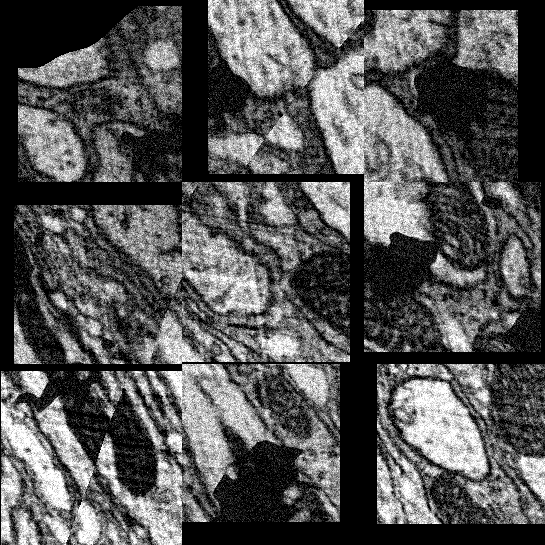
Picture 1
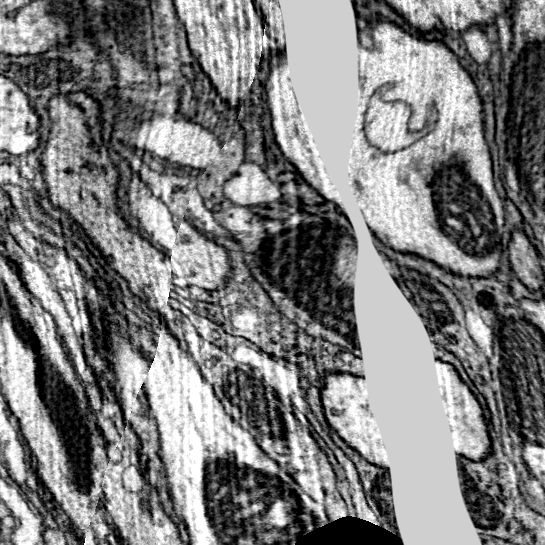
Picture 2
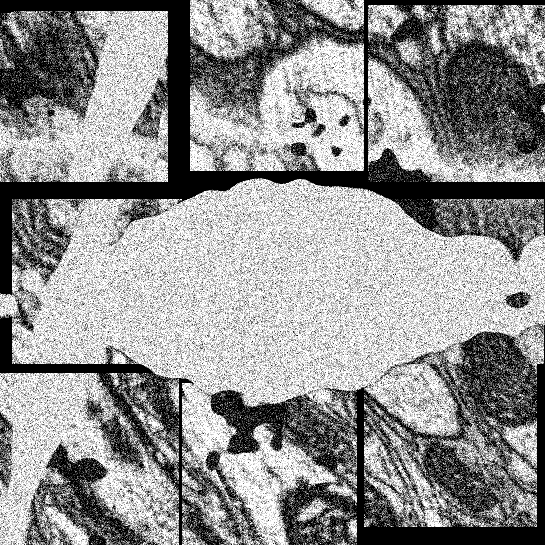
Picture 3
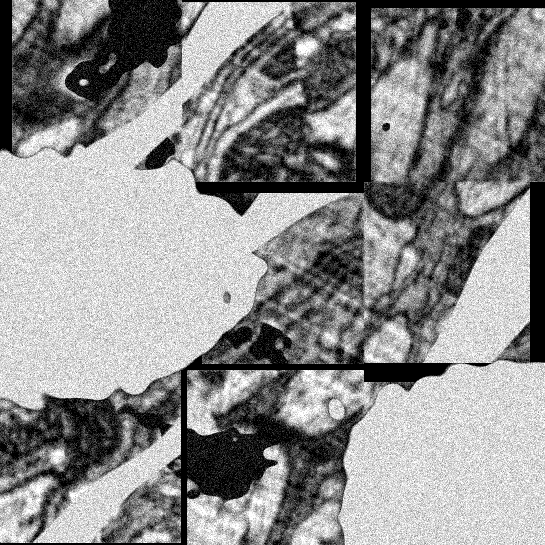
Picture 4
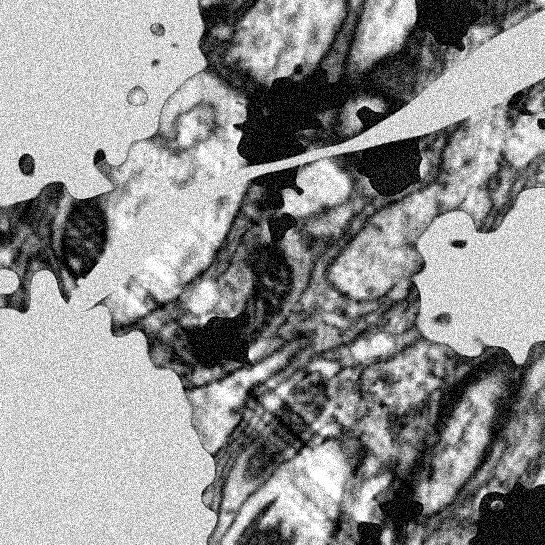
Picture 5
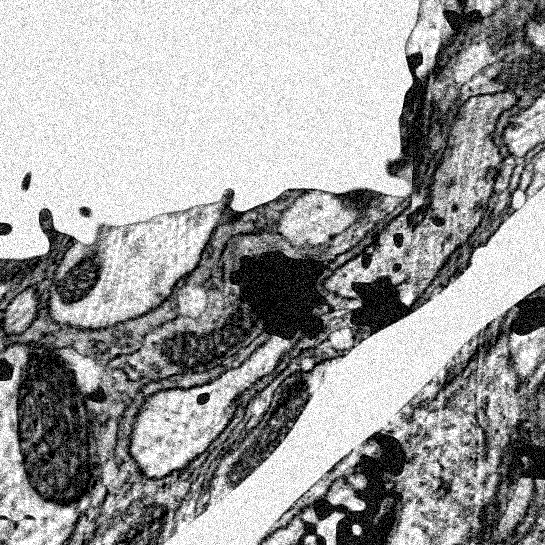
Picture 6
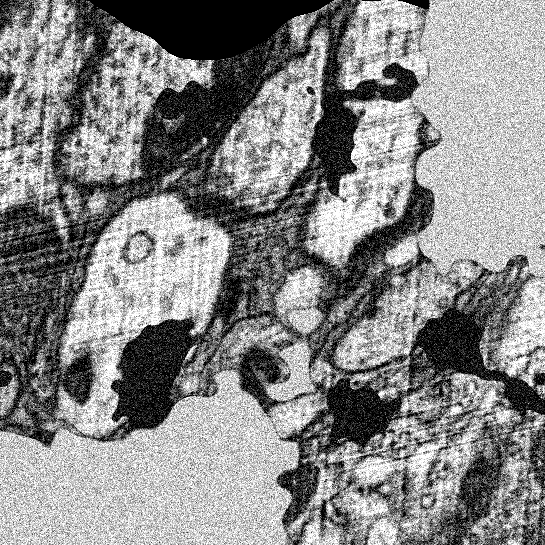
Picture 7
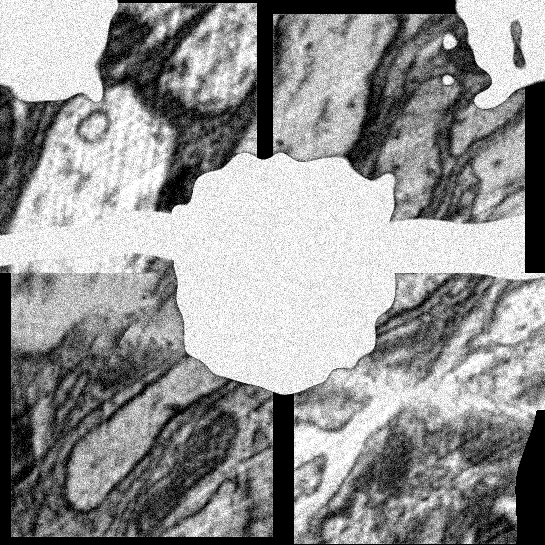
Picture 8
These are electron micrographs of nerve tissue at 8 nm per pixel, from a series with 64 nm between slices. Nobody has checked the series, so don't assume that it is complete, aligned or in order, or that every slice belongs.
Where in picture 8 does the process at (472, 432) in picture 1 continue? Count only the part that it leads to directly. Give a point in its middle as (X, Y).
(101, 460)

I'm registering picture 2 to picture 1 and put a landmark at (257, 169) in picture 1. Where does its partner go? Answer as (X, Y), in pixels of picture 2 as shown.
(173, 195)

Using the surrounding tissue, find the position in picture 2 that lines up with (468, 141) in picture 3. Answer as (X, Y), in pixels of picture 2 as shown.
(515, 149)

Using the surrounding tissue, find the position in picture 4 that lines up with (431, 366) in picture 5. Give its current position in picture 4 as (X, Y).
(325, 353)

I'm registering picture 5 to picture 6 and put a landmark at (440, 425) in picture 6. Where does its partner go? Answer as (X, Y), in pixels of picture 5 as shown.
(398, 379)

